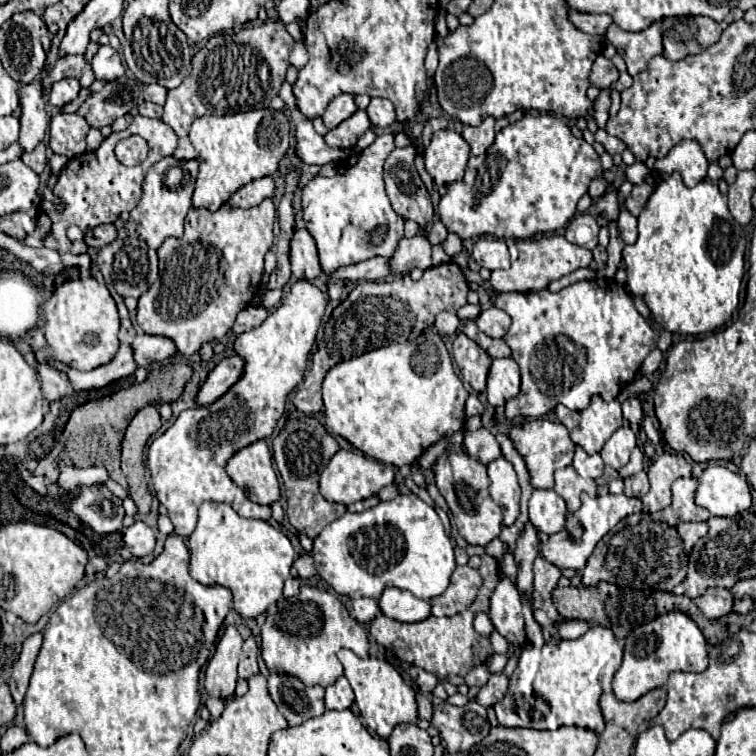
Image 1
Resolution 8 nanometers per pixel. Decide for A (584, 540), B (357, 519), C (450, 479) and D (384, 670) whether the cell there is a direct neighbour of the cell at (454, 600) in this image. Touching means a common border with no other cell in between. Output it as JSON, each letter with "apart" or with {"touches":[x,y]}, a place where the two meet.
{"A":"apart","B":{"touches":[446,587]},"C":"apart","D":"apart"}

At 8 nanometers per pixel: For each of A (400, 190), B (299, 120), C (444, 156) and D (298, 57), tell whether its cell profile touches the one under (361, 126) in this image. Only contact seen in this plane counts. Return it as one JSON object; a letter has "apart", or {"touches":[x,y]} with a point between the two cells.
{"A":"apart","B":{"touches":[333,146]},"C":"apart","D":"apart"}

